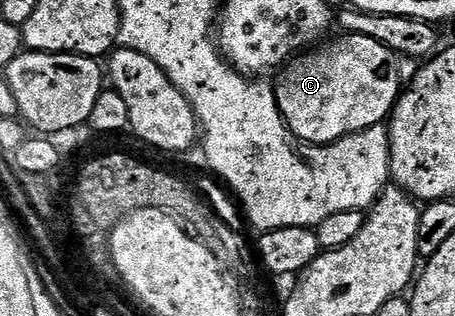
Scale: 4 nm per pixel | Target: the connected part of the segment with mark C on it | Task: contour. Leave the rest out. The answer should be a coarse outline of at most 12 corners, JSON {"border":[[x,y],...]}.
{"border":[[341,35],[276,74],[277,106],[311,145],[382,124],[398,54]]}

